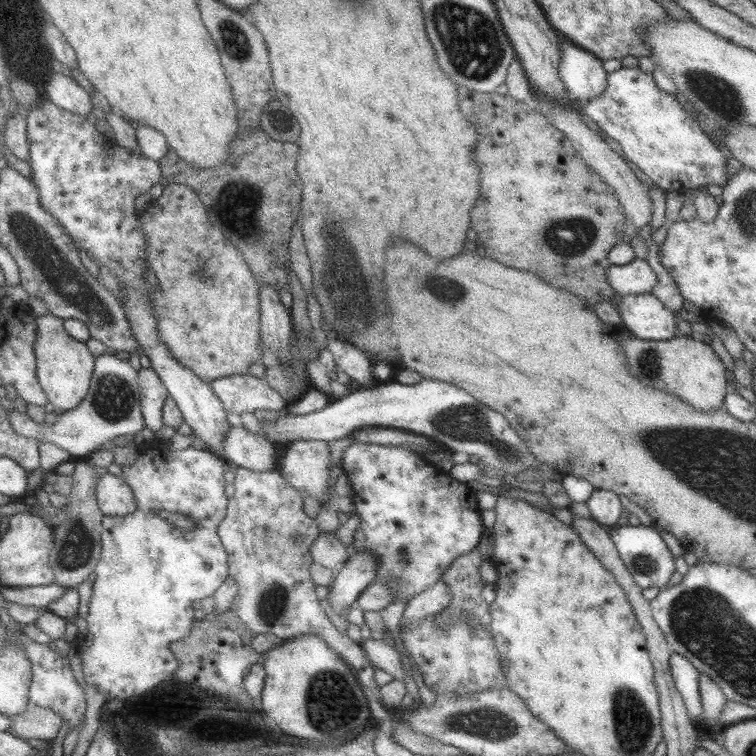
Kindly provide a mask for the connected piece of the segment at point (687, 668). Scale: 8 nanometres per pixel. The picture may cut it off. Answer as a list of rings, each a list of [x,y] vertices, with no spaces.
[[[671,653],[668,658],[670,675],[677,692],[681,694],[689,716],[701,719],[701,699],[698,691],[700,672],[680,654]]]

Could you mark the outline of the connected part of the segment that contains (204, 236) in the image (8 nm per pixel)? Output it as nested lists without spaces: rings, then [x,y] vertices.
[[[167,183],[151,207],[140,212],[141,232],[145,236],[145,260],[153,272],[159,290],[151,290],[148,304],[157,320],[159,342],[165,344],[169,354],[195,376],[205,382],[215,378],[247,373],[252,362],[259,361],[259,291],[258,284],[243,260],[241,252],[223,238],[223,234],[209,222],[205,206],[197,193],[183,184]]]

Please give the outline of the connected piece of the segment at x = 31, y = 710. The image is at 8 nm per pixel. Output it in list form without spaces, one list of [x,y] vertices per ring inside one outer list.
[[[30,701],[25,705],[25,712],[6,717],[9,720],[9,730],[6,732],[23,740],[37,738],[51,742],[62,724],[61,718],[53,710],[41,708]]]

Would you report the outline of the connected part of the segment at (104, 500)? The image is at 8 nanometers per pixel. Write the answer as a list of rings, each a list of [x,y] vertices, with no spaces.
[[[99,475],[95,485],[95,499],[104,516],[123,517],[135,511],[133,492],[119,475]]]

